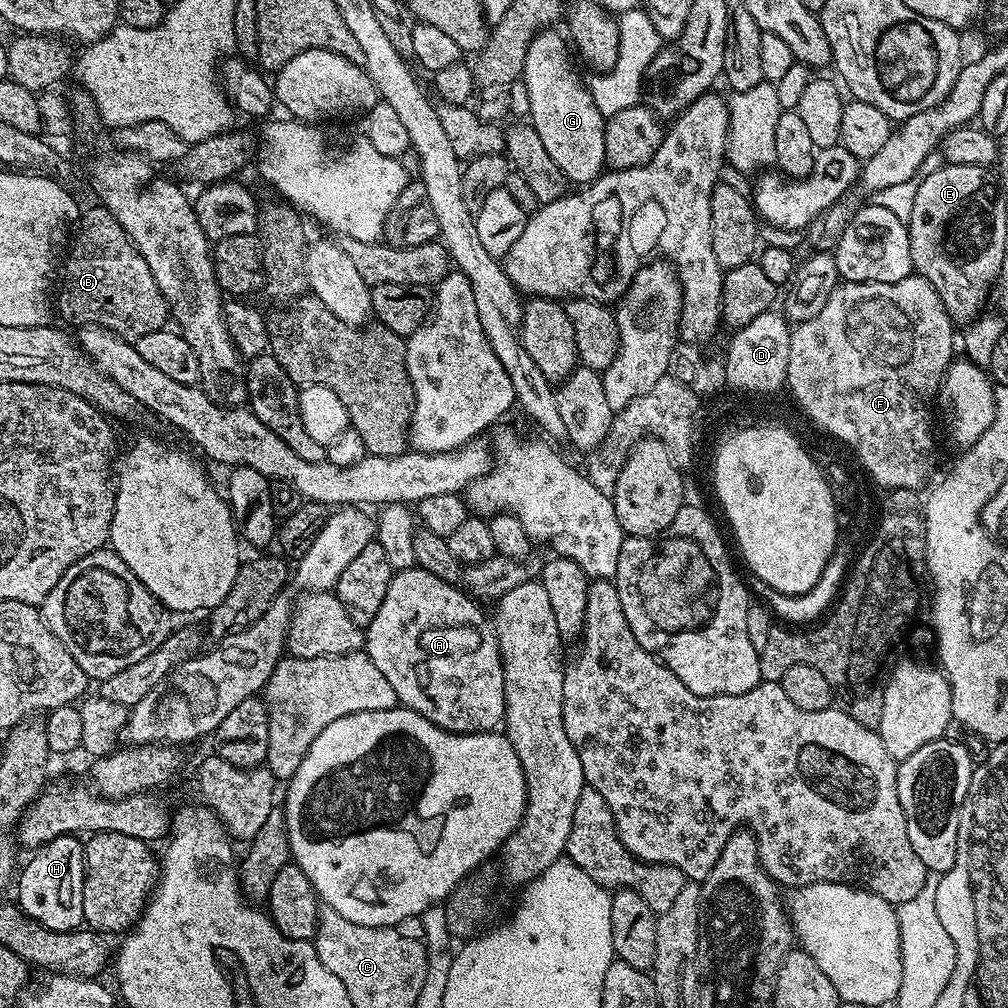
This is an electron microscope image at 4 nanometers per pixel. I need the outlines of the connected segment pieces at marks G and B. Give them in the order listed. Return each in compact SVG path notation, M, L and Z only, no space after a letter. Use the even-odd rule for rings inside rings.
M555 27L546 28L530 42L530 50L526 50L522 85L528 95L528 112L532 115L529 116L530 122L534 130L538 130L538 138L542 138L550 158L554 158L554 164L562 170L565 181L572 183L573 180L576 186L587 186L606 168L606 118L598 106L594 106L585 77L580 77L572 65L573 53L569 41L556 31Z
M103 206L96 208L85 207L78 217L78 223L74 228L74 235L67 249L68 261L63 261L62 276L64 272L64 285L58 288L58 312L64 320L73 320L76 326L99 324L101 328L110 330L115 336L134 342L142 338L142 334L159 332L169 323L170 309L162 290L158 288L158 282L154 280L150 272L150 266L146 264L146 258L138 254L138 250L129 240L126 230L110 214L110 210Z

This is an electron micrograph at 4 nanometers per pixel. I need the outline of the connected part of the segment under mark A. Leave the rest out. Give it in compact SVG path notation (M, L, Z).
M407 568L395 573L386 590L386 598L382 598L382 610L370 622L366 629L366 651L369 658L386 674L390 686L394 686L394 694L397 701L405 708L412 708L418 714L422 714L430 722L434 722L447 732L490 732L501 727L504 718L504 663L500 661L500 647L496 641L493 625L484 617L481 605L467 591L461 590L455 584L447 584L442 578L434 578L434 574L427 572L425 568Z

